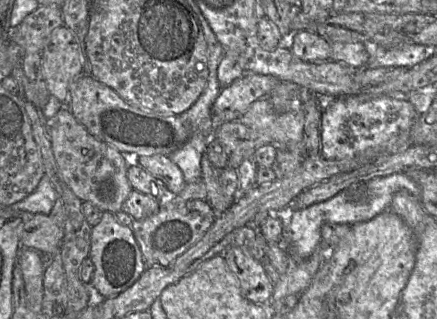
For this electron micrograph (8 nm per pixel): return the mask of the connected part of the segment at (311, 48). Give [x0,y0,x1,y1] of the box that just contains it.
[292,30,331,63]

